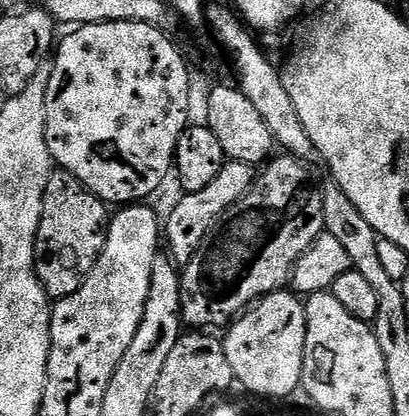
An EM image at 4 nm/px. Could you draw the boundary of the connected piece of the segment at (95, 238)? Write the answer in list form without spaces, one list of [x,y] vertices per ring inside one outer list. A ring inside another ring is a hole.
[[[55,168],[44,187],[40,227],[34,236],[34,270],[42,290],[51,299],[61,299],[80,291],[84,279],[104,251],[110,230],[111,210],[76,175]]]

